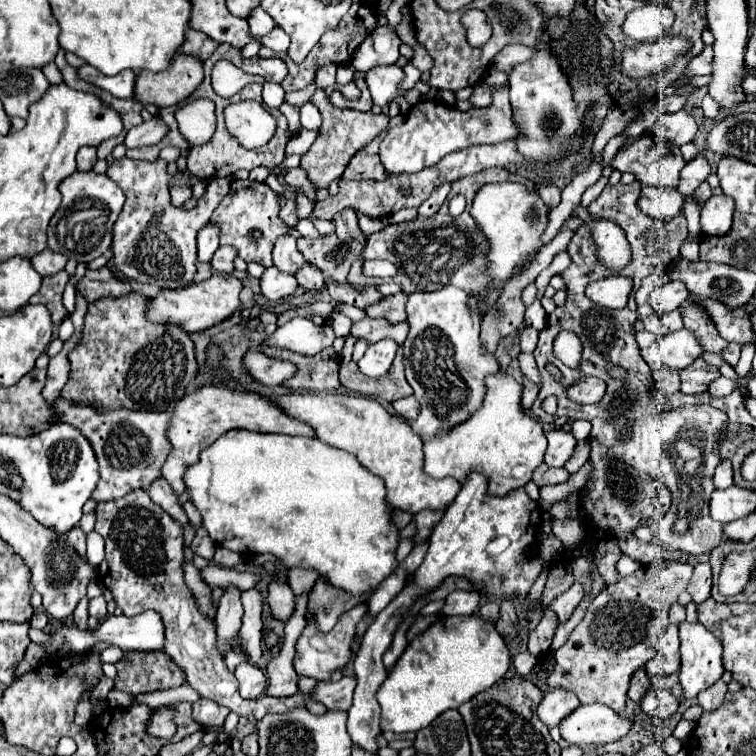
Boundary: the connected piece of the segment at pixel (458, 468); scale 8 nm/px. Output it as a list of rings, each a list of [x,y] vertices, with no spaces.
[[[498,373],[494,377],[488,377],[486,385],[488,385],[488,391],[486,391],[482,409],[478,409],[466,423],[450,429],[450,431],[440,431],[434,439],[426,441],[426,445],[424,445],[424,453],[426,453],[424,471],[432,477],[448,477],[450,475],[450,477],[456,477],[460,483],[464,483],[468,473],[478,469],[486,477],[490,477],[488,491],[492,495],[504,495],[510,489],[526,485],[532,479],[534,469],[542,463],[542,457],[546,451],[546,437],[544,437],[540,423],[532,415],[520,413],[520,395],[522,395],[520,383],[516,383],[506,373]]]

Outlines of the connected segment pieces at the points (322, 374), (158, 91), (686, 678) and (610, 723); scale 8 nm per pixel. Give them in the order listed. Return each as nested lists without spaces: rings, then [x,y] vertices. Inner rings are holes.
[[[264,349],[268,357],[276,357],[282,361],[290,361],[296,365],[296,373],[282,383],[282,387],[288,389],[306,389],[306,391],[330,391],[338,389],[338,355],[334,349],[322,349],[318,355],[308,357],[308,355],[298,355],[292,351],[282,351],[282,349]]]
[[[178,53],[174,57],[174,63],[170,63],[170,71],[160,71],[158,75],[154,75],[152,71],[138,73],[134,99],[138,99],[140,103],[152,103],[158,109],[172,107],[186,101],[202,81],[202,61],[192,55]]]
[[[688,621],[680,623],[680,643],[680,685],[686,699],[692,699],[722,677],[722,643],[702,623]]]
[[[580,705],[578,711],[574,711],[560,723],[560,735],[572,745],[604,745],[626,737],[630,729],[632,729],[632,719],[618,715],[606,705]]]

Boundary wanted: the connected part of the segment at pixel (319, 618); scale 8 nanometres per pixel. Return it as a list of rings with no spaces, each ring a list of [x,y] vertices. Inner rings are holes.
[[[316,583],[310,597],[306,615],[314,615],[314,625],[320,633],[332,631],[338,617],[352,609],[358,603],[364,603],[366,599],[350,599],[350,595],[342,595],[342,591],[334,591],[332,587],[326,587],[326,583]]]

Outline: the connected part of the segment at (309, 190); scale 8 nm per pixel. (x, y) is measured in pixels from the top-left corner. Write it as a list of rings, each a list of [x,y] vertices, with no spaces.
[[[302,167],[296,169],[288,169],[284,175],[284,183],[290,187],[298,187],[306,193],[306,197],[310,197],[312,201],[316,201],[316,187],[310,183],[310,179],[306,179],[306,173]]]

